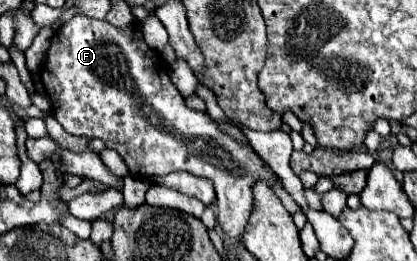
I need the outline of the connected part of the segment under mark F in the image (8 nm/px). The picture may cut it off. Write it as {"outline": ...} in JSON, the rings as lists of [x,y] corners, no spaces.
{"outline":[[[74,16],[54,34],[42,76],[44,90],[62,128],[72,136],[104,140],[108,148],[116,150],[124,158],[130,174],[164,176],[168,172],[182,170],[212,180],[216,190],[216,220],[230,238],[242,238],[244,234],[248,218],[254,210],[252,188],[258,182],[266,182],[270,188],[274,188],[278,182],[278,176],[248,144],[242,144],[230,134],[222,132],[206,112],[190,110],[184,104],[184,98],[166,72],[164,60],[158,52],[148,48],[138,24],[118,28],[106,20]]]}

